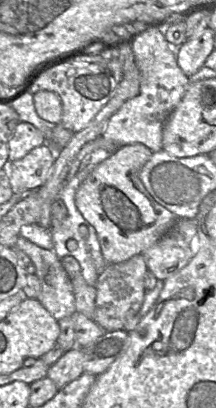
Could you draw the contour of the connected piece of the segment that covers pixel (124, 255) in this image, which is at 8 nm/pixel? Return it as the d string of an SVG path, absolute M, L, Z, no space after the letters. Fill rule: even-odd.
M141 143L119 147L96 166L76 192L75 204L95 228L106 264L124 262L142 254L159 241L178 219L151 196L140 180L139 173L152 153Z

